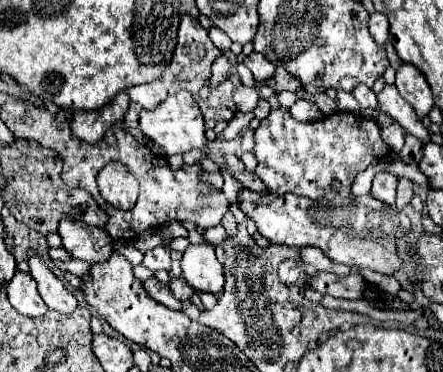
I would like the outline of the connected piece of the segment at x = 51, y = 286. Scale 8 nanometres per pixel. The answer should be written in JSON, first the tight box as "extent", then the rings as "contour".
{"extent":[29,254,77,316],"contour":[[[37,254],[29,256],[29,268],[31,268],[31,276],[37,282],[37,290],[43,302],[47,304],[47,308],[59,314],[65,314],[65,316],[73,314],[77,308],[75,296],[63,286],[61,280],[57,280],[57,276],[45,266],[45,262]]]}

